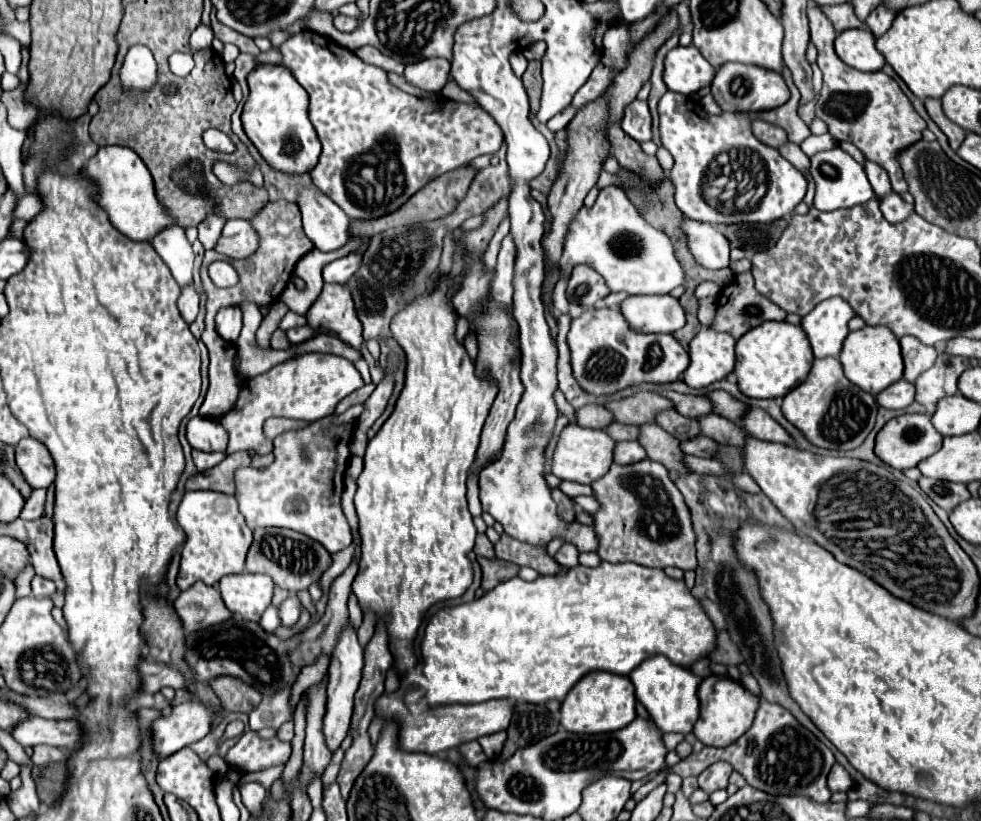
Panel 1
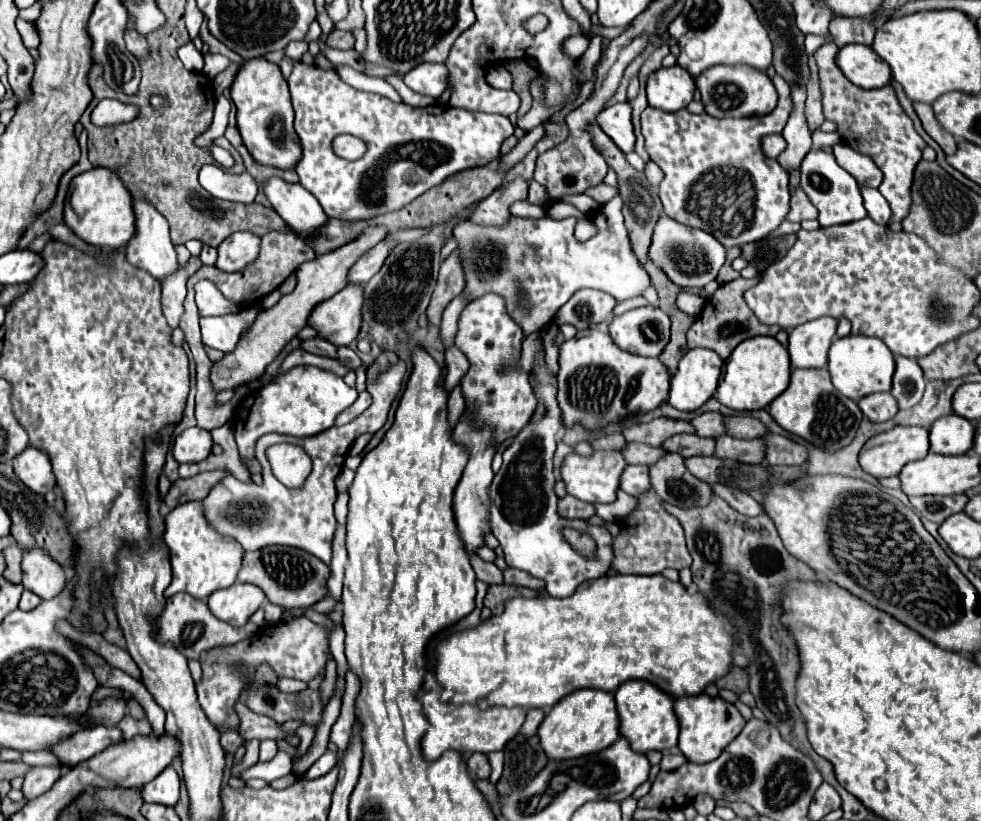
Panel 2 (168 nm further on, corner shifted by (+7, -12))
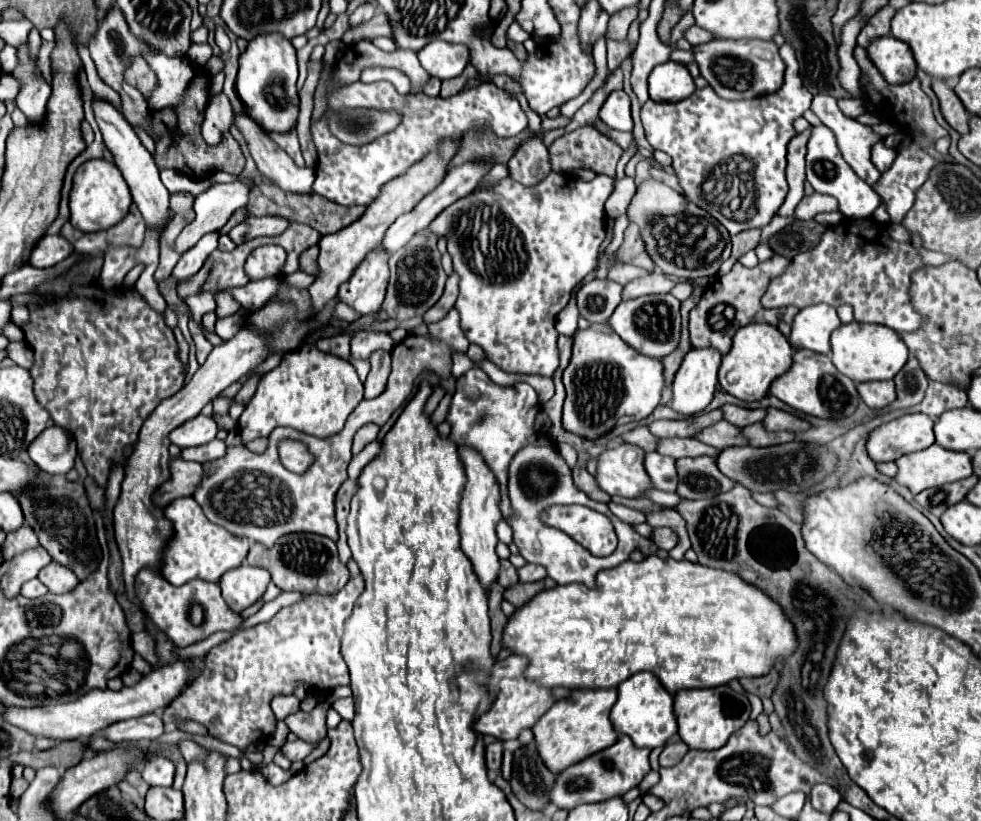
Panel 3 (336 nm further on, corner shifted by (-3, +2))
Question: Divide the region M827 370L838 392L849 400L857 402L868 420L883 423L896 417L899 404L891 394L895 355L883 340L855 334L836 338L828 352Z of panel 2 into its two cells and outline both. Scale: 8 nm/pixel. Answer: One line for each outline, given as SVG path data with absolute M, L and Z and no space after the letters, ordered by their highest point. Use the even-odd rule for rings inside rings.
M851 334L832 342L828 352L827 370L838 392L853 402L859 402L869 394L891 392L895 355L879 338Z
M891 392L874 393L864 396L857 402L864 417L871 422L887 422L896 417L899 412L899 404Z

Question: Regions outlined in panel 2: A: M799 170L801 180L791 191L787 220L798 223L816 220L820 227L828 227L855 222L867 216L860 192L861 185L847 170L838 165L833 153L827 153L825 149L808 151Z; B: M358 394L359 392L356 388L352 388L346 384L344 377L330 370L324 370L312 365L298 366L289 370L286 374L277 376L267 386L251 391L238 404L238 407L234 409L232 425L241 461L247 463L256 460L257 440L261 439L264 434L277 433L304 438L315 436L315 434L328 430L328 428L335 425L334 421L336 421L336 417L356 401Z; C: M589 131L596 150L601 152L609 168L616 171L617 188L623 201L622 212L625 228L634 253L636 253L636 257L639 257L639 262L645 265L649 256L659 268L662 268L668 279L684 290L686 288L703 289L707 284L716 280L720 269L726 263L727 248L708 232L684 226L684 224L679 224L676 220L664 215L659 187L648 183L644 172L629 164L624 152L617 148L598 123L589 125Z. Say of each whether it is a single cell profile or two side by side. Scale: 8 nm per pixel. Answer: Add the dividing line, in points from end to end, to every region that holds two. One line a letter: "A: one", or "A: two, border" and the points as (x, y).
A: two, border (800, 185), (809, 201), (816, 208), (816, 219)
B: one
C: two, border (662, 213), (655, 222), (646, 253), (648, 255)

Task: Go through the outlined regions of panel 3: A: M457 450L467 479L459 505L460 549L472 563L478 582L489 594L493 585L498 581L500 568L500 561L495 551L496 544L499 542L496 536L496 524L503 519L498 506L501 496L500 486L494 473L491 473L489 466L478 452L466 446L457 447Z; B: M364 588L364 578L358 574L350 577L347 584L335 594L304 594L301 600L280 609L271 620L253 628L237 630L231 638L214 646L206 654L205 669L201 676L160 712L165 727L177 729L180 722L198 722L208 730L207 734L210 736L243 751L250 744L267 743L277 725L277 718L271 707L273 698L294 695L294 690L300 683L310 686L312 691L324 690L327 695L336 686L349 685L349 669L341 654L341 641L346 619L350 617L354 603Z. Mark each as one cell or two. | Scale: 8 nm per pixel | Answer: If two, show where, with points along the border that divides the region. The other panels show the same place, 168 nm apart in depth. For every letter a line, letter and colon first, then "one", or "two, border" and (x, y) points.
A: one
B: one

